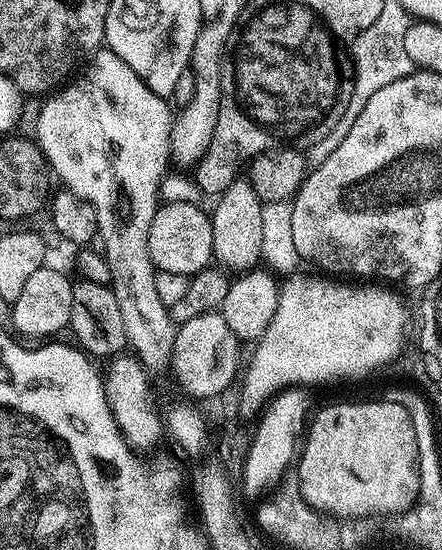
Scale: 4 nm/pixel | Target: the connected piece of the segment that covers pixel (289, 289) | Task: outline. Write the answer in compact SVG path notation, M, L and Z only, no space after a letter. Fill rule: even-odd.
M314 276L318 277L290 277L281 282L276 315L253 346L250 366L245 366L241 378L243 406L265 406L275 394L291 386L362 377L381 365L389 366L403 349L408 337L406 305L393 288L378 283L345 285L342 279Z

